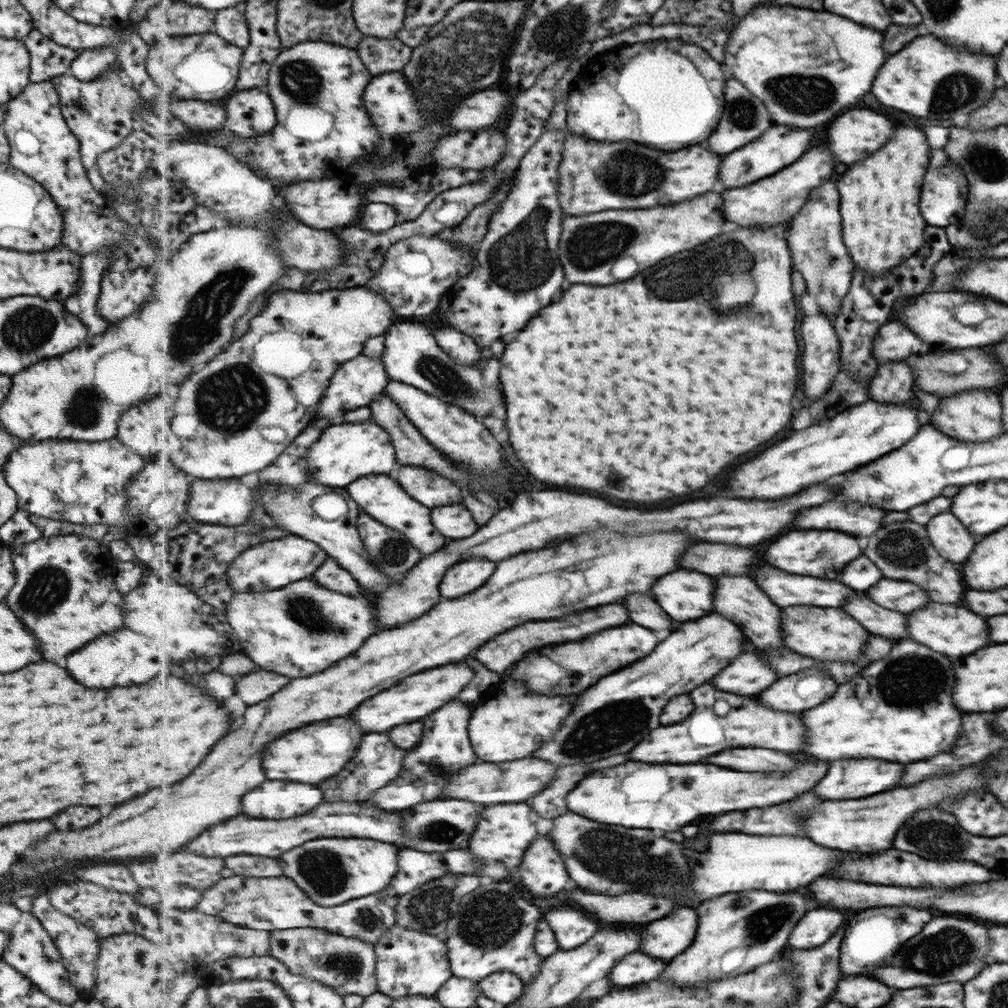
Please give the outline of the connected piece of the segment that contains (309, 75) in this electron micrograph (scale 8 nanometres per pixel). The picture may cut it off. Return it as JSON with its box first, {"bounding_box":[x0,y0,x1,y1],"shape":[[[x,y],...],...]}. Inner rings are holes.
{"bounding_box":[227,41,382,182],"shape":[[[307,41],[285,48],[271,67],[266,89],[278,111],[279,126],[271,130],[271,134],[265,133],[255,137],[257,141],[249,144],[253,153],[248,153],[248,146],[241,139],[233,139],[227,149],[235,158],[248,164],[254,171],[262,170],[270,178],[276,178],[280,182],[325,178],[323,172],[337,174],[339,170],[345,170],[347,166],[355,164],[361,158],[367,160],[371,154],[379,154],[379,142],[382,138],[364,100],[366,88],[373,78],[374,74],[371,74],[366,67],[366,63],[363,62],[355,47],[346,47],[339,43]],[[292,134],[295,138],[299,138],[299,144],[293,144]]]}

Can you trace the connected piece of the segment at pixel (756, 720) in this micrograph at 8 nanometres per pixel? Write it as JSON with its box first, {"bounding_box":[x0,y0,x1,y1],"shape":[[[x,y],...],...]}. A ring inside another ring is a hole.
{"bounding_box":[629,684,805,764],"shape":[[[711,684],[699,686],[695,694],[691,694],[695,702],[699,702],[699,710],[687,718],[687,722],[679,722],[679,726],[663,726],[663,730],[655,730],[655,734],[647,736],[635,750],[629,754],[635,762],[649,762],[649,764],[665,764],[665,762],[703,762],[715,752],[727,750],[727,748],[747,748],[747,746],[759,746],[759,748],[771,748],[771,750],[783,750],[783,752],[801,752],[805,748],[805,726],[799,714],[789,712],[773,712],[757,704],[755,698],[739,696],[739,694],[727,694],[721,690],[715,690]],[[727,700],[731,704],[731,714],[715,714],[715,702]]]}

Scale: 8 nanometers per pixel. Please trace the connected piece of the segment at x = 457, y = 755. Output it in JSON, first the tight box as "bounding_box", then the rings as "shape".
{"bounding_box":[369,702,479,812],"shape":[[[449,702],[447,706],[439,708],[435,714],[427,716],[423,720],[424,731],[421,744],[415,746],[415,748],[411,748],[411,750],[407,750],[407,754],[403,758],[403,774],[399,774],[399,778],[395,778],[383,790],[377,790],[375,792],[377,796],[373,796],[369,802],[375,804],[375,806],[379,806],[379,808],[383,808],[383,810],[387,810],[387,812],[393,812],[405,810],[415,805],[421,805],[424,802],[447,798],[447,796],[443,796],[445,786],[450,783],[447,782],[447,778],[453,776],[453,774],[457,774],[461,768],[467,768],[467,766],[479,762],[478,755],[470,741],[469,720],[471,720],[472,716],[473,710],[467,708],[465,704],[459,704],[459,702]]]}

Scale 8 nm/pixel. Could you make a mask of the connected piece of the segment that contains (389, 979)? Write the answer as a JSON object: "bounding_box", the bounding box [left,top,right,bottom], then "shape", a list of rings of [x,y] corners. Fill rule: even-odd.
{"bounding_box":[375,924,454,999],"shape":[[[395,924],[375,948],[379,990],[394,999],[415,995],[435,997],[438,990],[454,977],[448,950],[443,935],[431,935]]]}

